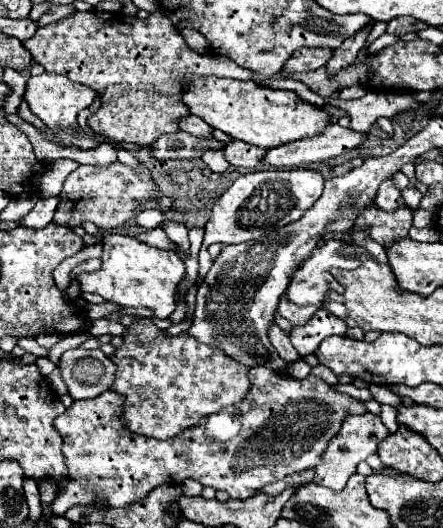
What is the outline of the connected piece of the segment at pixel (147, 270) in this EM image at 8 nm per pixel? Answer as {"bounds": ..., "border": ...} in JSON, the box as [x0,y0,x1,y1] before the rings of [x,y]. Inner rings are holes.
{"bounds":[77,234,185,318],"border":[[[111,234],[105,238],[101,268],[95,272],[82,273],[77,277],[83,292],[95,292],[105,300],[121,306],[151,308],[157,318],[169,318],[175,310],[177,284],[185,276],[185,264],[175,252],[147,246],[125,234]]]}

